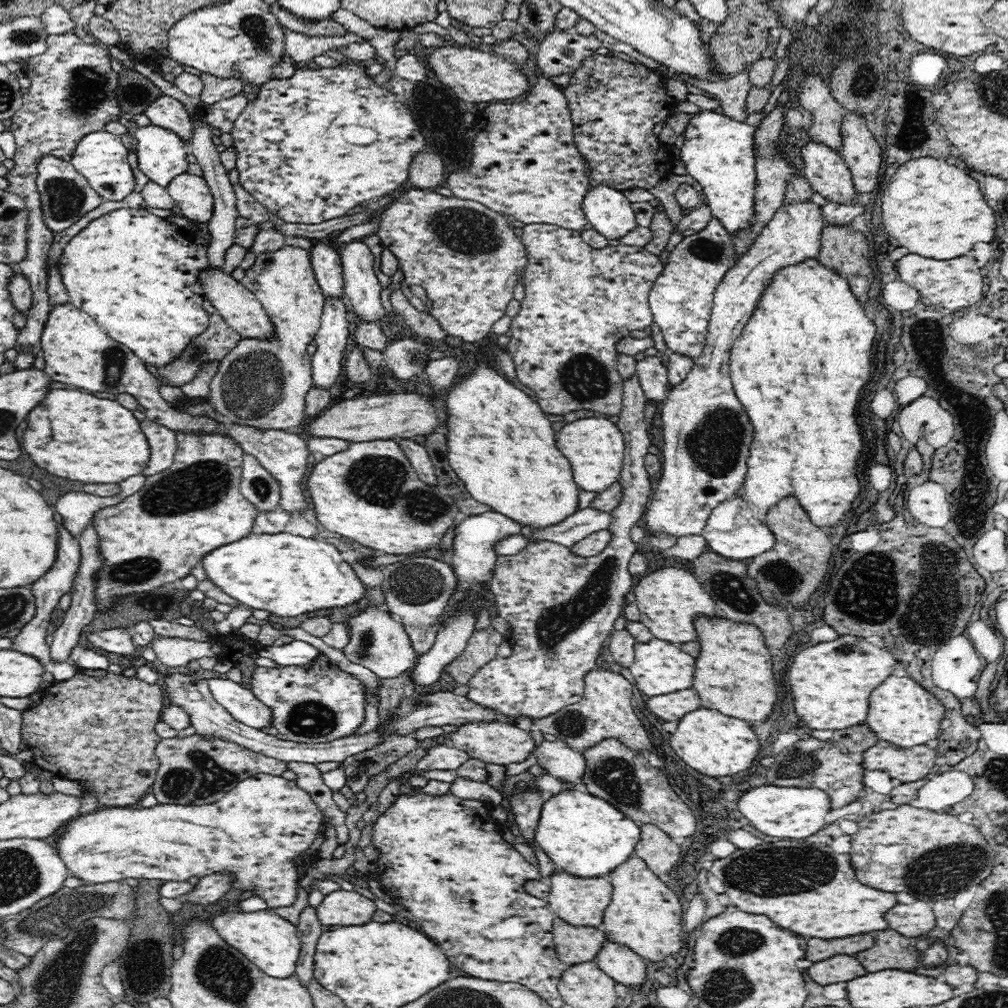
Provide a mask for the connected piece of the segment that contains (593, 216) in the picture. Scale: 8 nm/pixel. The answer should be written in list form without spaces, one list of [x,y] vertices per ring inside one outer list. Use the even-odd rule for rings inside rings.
[[[604,183],[590,186],[583,200],[586,219],[610,244],[617,243],[637,225],[630,206],[622,190]]]

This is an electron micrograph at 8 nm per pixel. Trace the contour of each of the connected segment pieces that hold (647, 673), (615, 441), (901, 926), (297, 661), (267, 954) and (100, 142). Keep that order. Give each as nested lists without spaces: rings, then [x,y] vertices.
[[[652,637],[648,642],[634,643],[633,651],[635,652],[634,662],[628,670],[636,679],[636,685],[642,694],[649,697],[658,696],[660,693],[676,692],[693,686],[695,658],[684,652],[679,645]]]
[[[595,416],[574,420],[557,432],[556,443],[569,460],[573,480],[579,488],[598,494],[620,479],[626,445],[619,426],[610,422],[609,418]]]
[[[916,900],[914,904],[896,904],[884,914],[888,928],[900,932],[902,936],[920,936],[936,928],[935,915],[931,903]]]
[[[293,640],[280,646],[265,645],[257,653],[284,666],[308,666],[314,658],[318,658],[318,654],[321,654],[318,648],[301,640]]]
[[[269,908],[258,912],[226,912],[212,918],[213,930],[222,937],[227,944],[236,948],[264,973],[273,977],[287,977],[295,972],[295,966],[300,958],[300,938],[297,925],[277,916]]]
[[[100,130],[100,132],[92,132],[80,140],[70,162],[80,174],[90,181],[92,188],[100,193],[100,197],[104,201],[123,201],[136,188],[134,172],[128,163],[128,151],[122,142],[121,135]]]

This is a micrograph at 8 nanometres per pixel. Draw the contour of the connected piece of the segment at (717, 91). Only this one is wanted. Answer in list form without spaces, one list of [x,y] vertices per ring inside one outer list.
[[[749,67],[736,74],[734,79],[724,80],[724,82],[695,82],[692,77],[681,76],[685,81],[697,86],[717,96],[719,104],[727,117],[730,117],[736,122],[745,122],[748,118],[748,111],[746,111],[746,99],[752,87],[749,80]]]

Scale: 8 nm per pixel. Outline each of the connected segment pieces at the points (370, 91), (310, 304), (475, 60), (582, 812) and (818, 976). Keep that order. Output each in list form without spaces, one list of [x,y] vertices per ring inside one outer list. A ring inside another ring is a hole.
[[[342,64],[336,68],[306,67],[306,70],[300,70],[300,66],[297,66],[290,78],[270,79],[259,88],[257,97],[244,107],[229,133],[234,139],[233,147],[237,154],[235,168],[239,172],[239,183],[242,188],[262,206],[265,206],[271,215],[275,215],[284,223],[320,224],[333,218],[340,218],[346,215],[351,208],[364,206],[369,200],[390,195],[409,179],[409,164],[412,162],[413,156],[420,151],[427,150],[426,139],[407,105],[396,100],[394,93],[374,84],[374,80],[368,76],[366,68],[356,66],[356,64]]]
[[[284,245],[276,252],[262,252],[256,255],[254,264],[245,270],[241,283],[256,295],[265,308],[272,324],[272,336],[268,336],[268,339],[241,338],[237,345],[219,360],[217,371],[209,382],[208,400],[221,419],[228,423],[288,432],[287,429],[296,428],[304,420],[306,393],[313,385],[311,357],[307,354],[306,347],[321,327],[321,314],[325,303],[311,265],[309,249]]]
[[[448,43],[436,47],[428,56],[428,65],[435,72],[437,79],[453,91],[460,100],[467,103],[491,103],[492,100],[512,100],[528,92],[528,80],[519,66],[514,66],[498,54],[480,52],[473,46]]]
[[[566,789],[545,799],[535,830],[535,842],[562,871],[584,878],[606,877],[613,868],[634,854],[640,835],[641,828],[636,821],[624,815],[610,801],[582,789]]]
[[[834,956],[824,962],[816,962],[808,968],[808,974],[814,982],[826,986],[834,982],[848,982],[856,976],[864,976],[866,970],[854,956]]]

